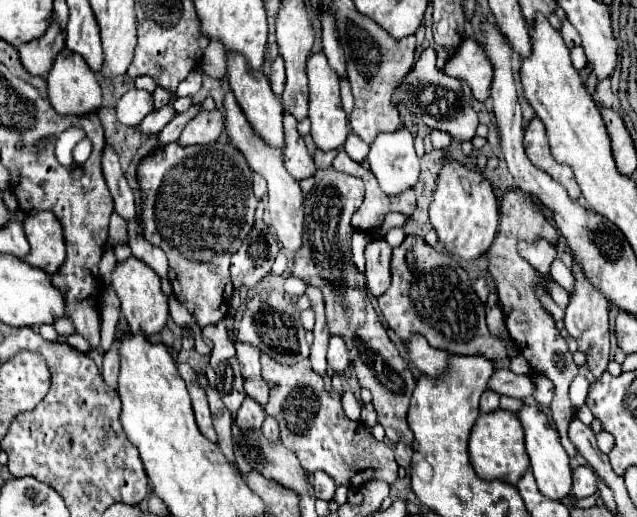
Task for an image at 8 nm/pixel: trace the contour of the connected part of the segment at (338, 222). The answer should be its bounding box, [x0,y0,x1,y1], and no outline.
[290,169,414,443]

